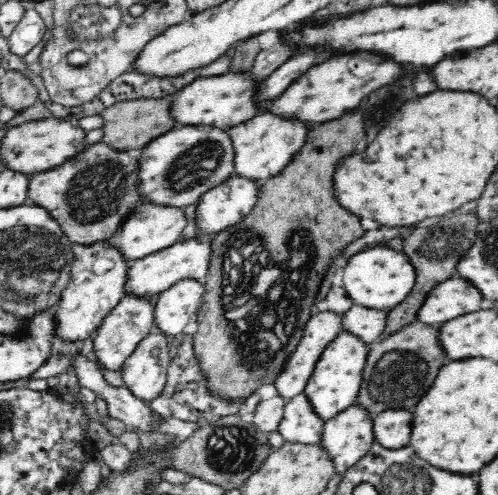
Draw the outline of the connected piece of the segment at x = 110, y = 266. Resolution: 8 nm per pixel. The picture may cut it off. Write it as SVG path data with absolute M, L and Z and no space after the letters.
M98 241L91 245L73 243L74 260L71 262L70 283L55 306L57 311L57 335L64 342L75 342L88 338L92 331L110 314L122 300L129 282L131 261L113 243Z

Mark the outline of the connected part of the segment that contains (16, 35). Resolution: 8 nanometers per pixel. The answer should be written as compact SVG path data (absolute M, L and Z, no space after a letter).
M28 5L18 26L8 37L10 52L14 56L24 58L44 38L45 30L44 20L40 14L31 5Z

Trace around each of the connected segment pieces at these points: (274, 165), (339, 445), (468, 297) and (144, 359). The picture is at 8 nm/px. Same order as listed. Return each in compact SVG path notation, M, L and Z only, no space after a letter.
M268 110L249 121L231 127L228 133L236 154L235 174L256 179L258 182L266 182L281 174L301 153L306 142L309 142L309 132L314 125L316 123L302 121L298 117L282 117Z
M354 404L325 422L321 445L332 455L338 473L368 454L376 441L374 420L372 411Z
M446 280L442 286L436 286L436 290L426 298L420 316L422 322L426 324L436 324L436 322L448 322L458 316L476 312L482 308L482 292L472 286L466 280Z
M156 328L137 344L121 366L124 384L134 396L148 402L162 392L171 361L168 356L166 334Z

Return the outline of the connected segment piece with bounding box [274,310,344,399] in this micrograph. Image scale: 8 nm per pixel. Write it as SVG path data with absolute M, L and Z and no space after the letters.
M332 310L315 311L312 318L307 321L304 340L300 342L300 346L296 348L296 352L290 356L290 362L288 362L288 366L284 369L284 372L280 374L280 378L274 382L278 394L287 399L291 399L294 398L294 396L304 393L306 386L309 385L310 378L314 376L314 370L317 370L318 362L321 361L322 352L326 350L326 346L328 346L343 330L342 315Z

